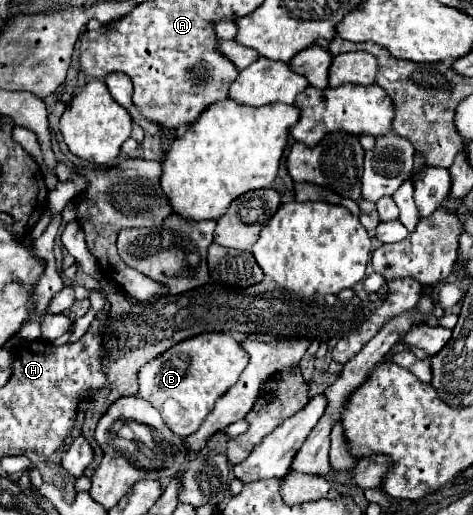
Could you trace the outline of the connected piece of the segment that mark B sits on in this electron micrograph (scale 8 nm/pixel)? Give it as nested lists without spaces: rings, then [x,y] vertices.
[[[209,332],[169,348],[139,372],[139,396],[151,402],[167,426],[181,436],[197,432],[207,414],[215,408],[215,402],[239,380],[249,362],[249,354],[231,334]]]

